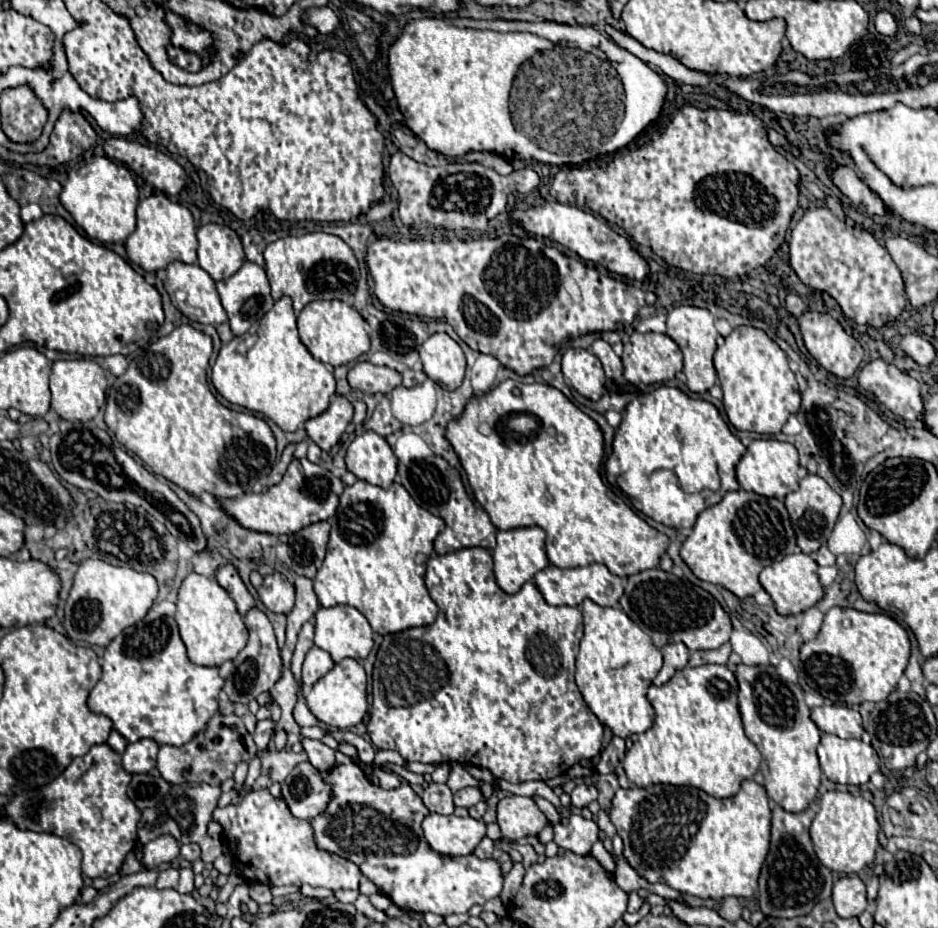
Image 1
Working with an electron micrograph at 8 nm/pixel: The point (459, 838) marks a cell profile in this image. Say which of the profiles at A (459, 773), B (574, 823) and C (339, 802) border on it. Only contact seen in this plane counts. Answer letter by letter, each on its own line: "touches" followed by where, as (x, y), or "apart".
A: apart
B: apart
C: touches (433, 848)

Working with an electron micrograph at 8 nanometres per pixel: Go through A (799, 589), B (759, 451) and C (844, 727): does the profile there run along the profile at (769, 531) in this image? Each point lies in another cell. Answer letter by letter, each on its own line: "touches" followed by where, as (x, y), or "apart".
A: touches (772, 563)
B: touches (761, 495)
C: apart

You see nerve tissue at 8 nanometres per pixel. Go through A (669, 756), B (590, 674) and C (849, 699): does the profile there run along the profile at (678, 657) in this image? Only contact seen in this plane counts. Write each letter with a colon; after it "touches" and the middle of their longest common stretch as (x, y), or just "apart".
A: touches (670, 677)
B: touches (661, 666)
C: apart

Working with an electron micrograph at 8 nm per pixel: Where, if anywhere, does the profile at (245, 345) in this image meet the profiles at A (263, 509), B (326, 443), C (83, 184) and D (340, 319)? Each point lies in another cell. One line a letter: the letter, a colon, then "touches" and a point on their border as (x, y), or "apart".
A: apart
B: touches (321, 412)
C: apart
D: touches (311, 353)

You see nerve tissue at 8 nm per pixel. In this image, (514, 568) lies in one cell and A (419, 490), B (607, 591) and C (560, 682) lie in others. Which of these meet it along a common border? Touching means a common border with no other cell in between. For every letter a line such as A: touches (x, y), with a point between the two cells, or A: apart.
A: touches (496, 540)
B: touches (539, 571)
C: touches (497, 582)

